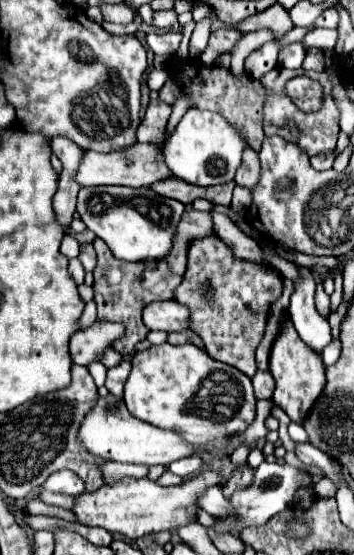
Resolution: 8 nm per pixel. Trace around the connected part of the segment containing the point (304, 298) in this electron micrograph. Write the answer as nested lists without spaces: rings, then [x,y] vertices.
[[[298,268],[300,278],[294,284],[294,292],[290,296],[290,318],[294,322],[294,328],[298,336],[316,352],[322,352],[322,348],[332,340],[330,326],[324,316],[320,316],[314,308],[314,276],[310,268]]]

